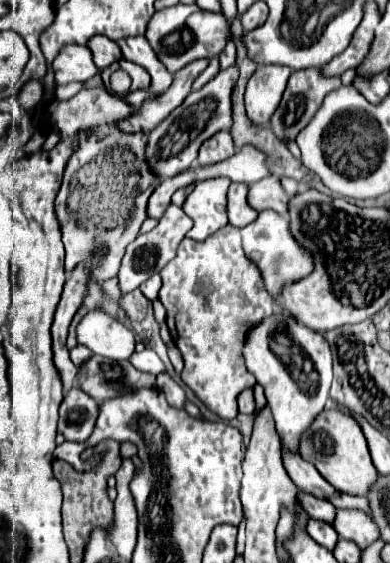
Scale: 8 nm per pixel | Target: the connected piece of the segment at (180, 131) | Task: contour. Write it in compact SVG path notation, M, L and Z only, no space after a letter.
M231 65L225 71L219 71L203 89L193 91L183 105L179 105L167 119L163 119L151 133L147 143L147 161L151 163L151 169L165 177L181 173L181 169L187 169L195 159L197 151L203 141L207 141L211 135L215 135L221 129L231 129L233 125L233 111L231 111L231 93L233 85L239 79L237 65Z

